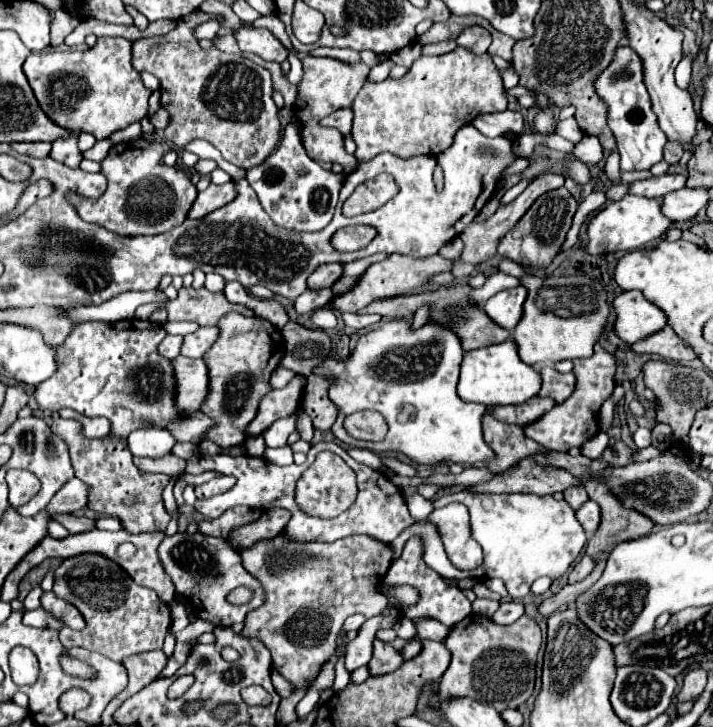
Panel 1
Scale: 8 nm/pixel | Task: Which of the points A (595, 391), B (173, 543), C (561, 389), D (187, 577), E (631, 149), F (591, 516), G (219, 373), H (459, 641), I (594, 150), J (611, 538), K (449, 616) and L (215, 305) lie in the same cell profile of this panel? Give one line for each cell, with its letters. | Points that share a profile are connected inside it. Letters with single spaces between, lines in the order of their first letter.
A
B D
C
E
F
G
H
I
J
K
L

